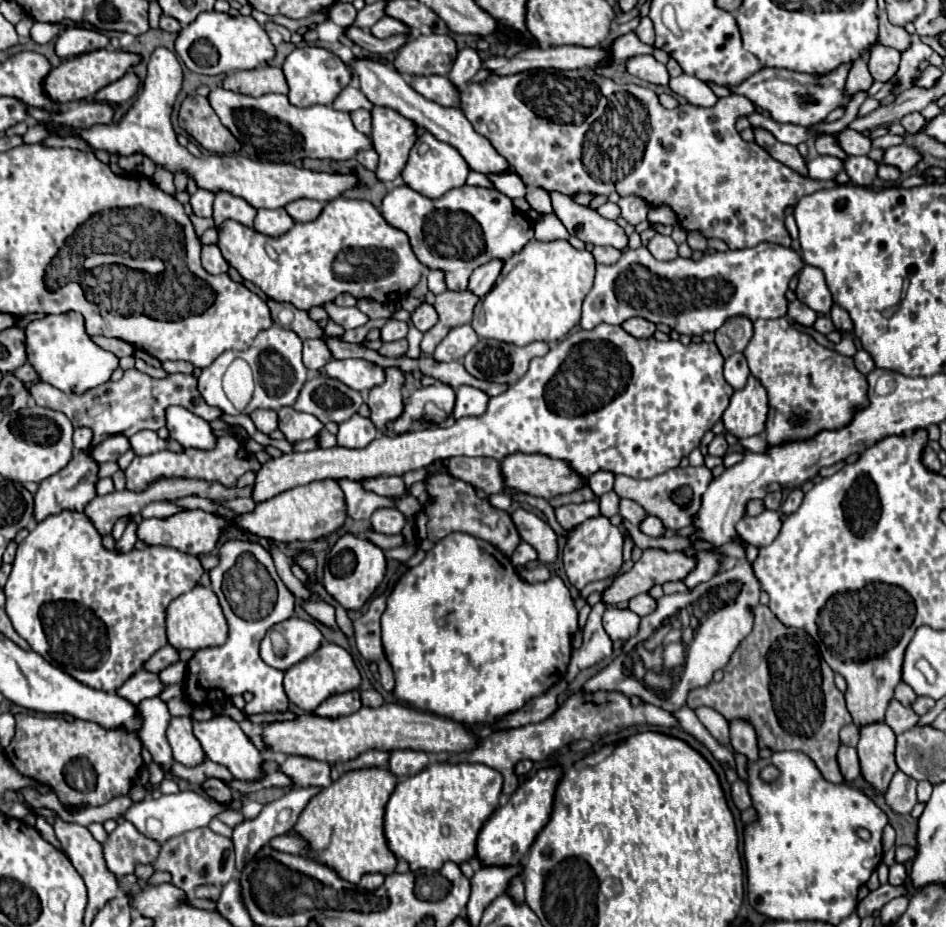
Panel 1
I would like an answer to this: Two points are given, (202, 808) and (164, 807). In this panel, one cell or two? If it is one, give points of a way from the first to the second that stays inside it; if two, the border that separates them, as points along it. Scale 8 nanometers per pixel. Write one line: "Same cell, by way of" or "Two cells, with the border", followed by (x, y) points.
Same cell, by way of (181, 810), (167, 805)

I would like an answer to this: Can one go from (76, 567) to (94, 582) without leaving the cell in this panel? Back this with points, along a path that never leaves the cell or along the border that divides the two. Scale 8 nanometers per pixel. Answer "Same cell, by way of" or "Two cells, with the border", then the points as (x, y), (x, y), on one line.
Same cell, by way of (84, 586)

